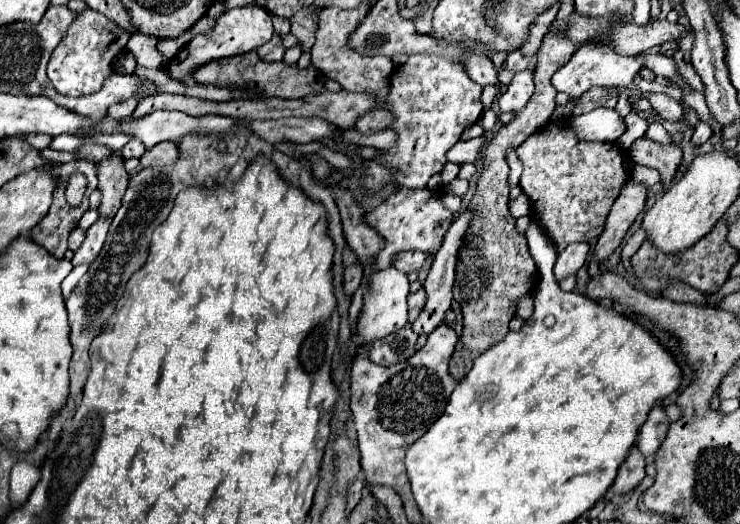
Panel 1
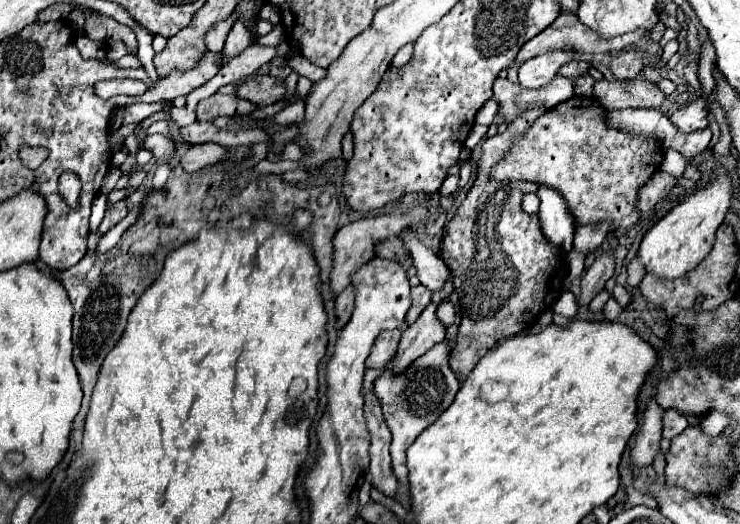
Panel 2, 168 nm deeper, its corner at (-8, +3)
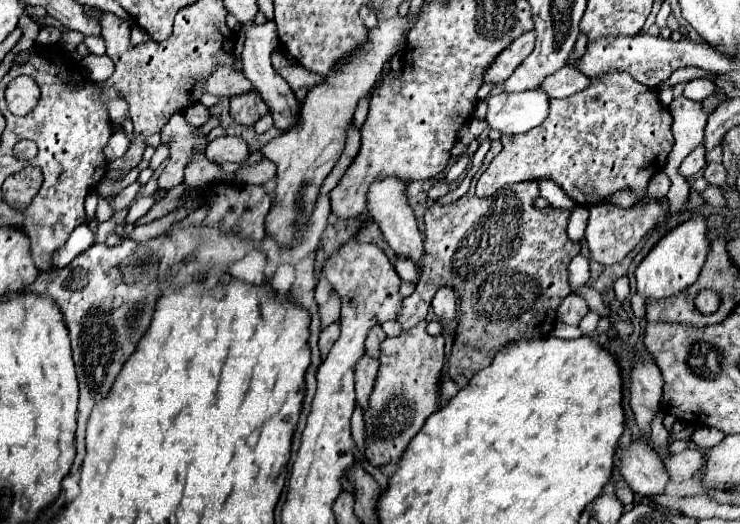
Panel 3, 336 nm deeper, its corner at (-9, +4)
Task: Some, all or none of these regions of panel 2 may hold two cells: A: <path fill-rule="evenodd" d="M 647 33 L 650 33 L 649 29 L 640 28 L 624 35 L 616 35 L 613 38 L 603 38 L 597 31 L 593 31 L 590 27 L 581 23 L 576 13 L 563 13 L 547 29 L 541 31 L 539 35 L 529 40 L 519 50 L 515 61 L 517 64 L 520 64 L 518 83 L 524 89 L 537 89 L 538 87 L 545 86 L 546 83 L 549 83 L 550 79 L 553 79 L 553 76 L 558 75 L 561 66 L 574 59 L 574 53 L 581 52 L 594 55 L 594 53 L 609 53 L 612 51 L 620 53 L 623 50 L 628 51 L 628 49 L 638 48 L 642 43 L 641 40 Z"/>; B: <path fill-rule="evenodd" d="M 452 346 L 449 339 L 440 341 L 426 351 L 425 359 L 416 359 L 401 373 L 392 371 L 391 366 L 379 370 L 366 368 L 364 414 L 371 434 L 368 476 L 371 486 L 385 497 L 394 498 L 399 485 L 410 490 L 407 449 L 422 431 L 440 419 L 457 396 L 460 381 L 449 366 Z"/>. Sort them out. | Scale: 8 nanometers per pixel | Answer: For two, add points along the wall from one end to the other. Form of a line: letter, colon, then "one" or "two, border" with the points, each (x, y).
A: two, border (574, 52), (565, 49), (550, 50), (533, 56), (520, 64)
B: two, border (384, 369), (372, 383), (372, 394), (380, 405), (391, 435), (390, 469), (399, 484)

